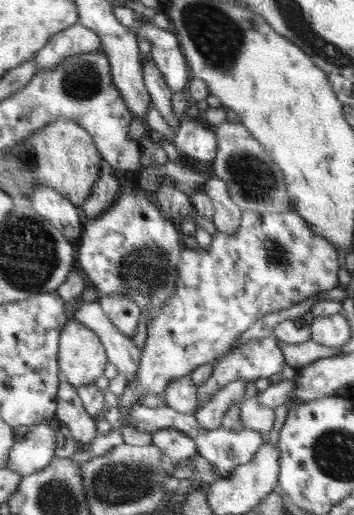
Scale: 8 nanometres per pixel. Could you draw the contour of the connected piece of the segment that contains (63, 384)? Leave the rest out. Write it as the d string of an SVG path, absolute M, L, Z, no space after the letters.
M59 381L56 418L68 428L70 437L80 444L78 451L87 450L92 439L99 435L97 421L83 407L77 387L68 381Z

